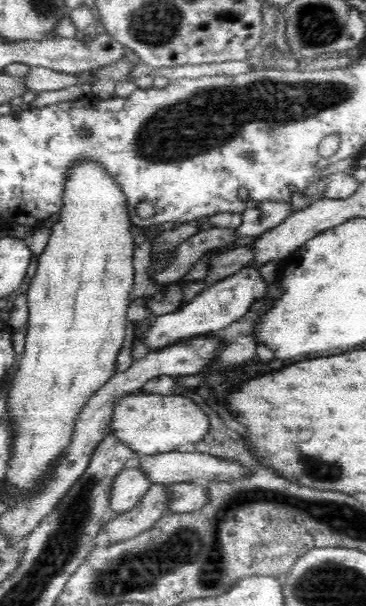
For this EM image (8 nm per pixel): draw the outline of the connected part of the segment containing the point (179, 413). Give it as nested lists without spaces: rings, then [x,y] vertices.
[[[142,390],[117,398],[113,419],[109,423],[110,435],[141,456],[169,453],[182,445],[198,444],[204,440],[208,429],[209,418],[190,398],[173,394],[144,394]]]

